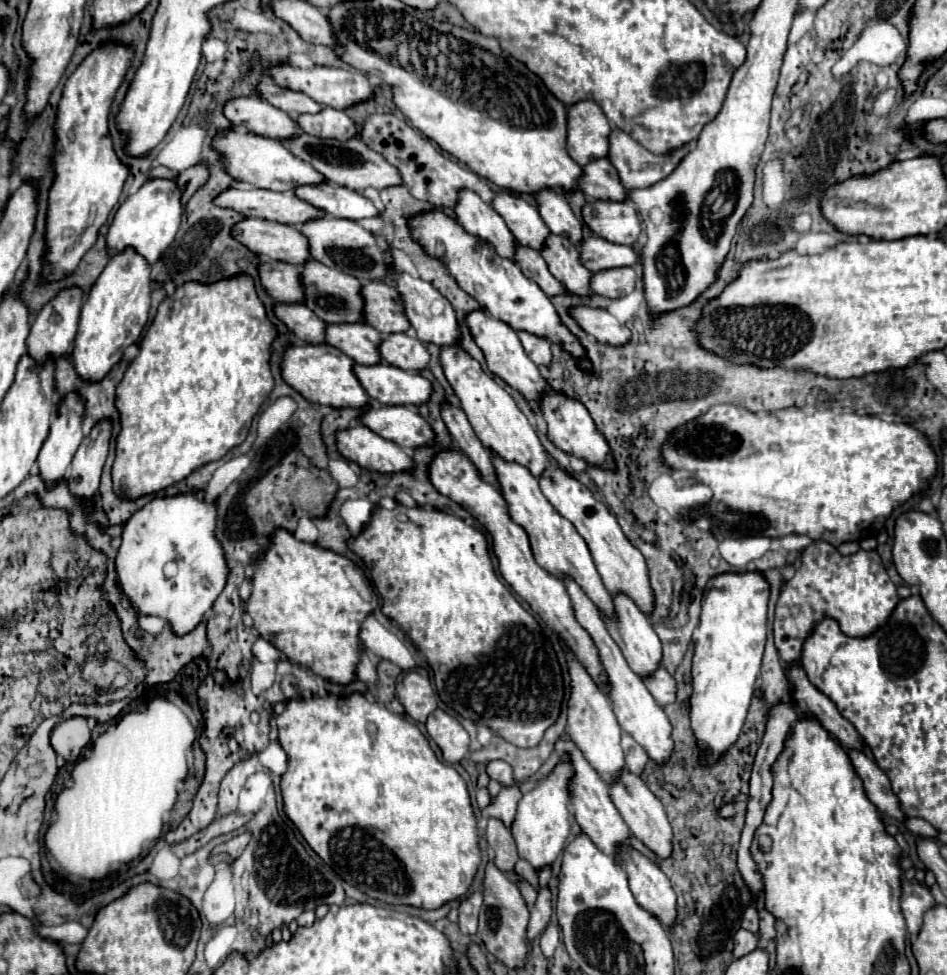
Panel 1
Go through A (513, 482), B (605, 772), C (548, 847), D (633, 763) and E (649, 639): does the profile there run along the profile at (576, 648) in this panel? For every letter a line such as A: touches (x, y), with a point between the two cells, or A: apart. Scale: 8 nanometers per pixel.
A: touches (527, 537)
B: touches (586, 670)
C: apart
D: apart
E: apart

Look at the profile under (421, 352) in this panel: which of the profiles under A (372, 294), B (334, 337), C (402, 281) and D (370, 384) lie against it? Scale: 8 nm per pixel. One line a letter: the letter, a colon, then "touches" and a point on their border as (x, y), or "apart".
A: touches (394, 332)
B: touches (378, 349)
C: touches (420, 339)
D: touches (398, 367)

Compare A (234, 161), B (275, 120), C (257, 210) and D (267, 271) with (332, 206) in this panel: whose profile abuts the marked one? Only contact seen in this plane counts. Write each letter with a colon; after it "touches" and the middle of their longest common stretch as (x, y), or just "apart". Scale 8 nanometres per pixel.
A: touches (310, 184)
B: apart
C: touches (309, 202)
D: apart

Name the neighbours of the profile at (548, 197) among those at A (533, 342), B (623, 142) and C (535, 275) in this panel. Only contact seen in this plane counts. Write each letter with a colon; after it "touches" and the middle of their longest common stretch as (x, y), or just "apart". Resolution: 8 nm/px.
A: apart
B: apart
C: apart

